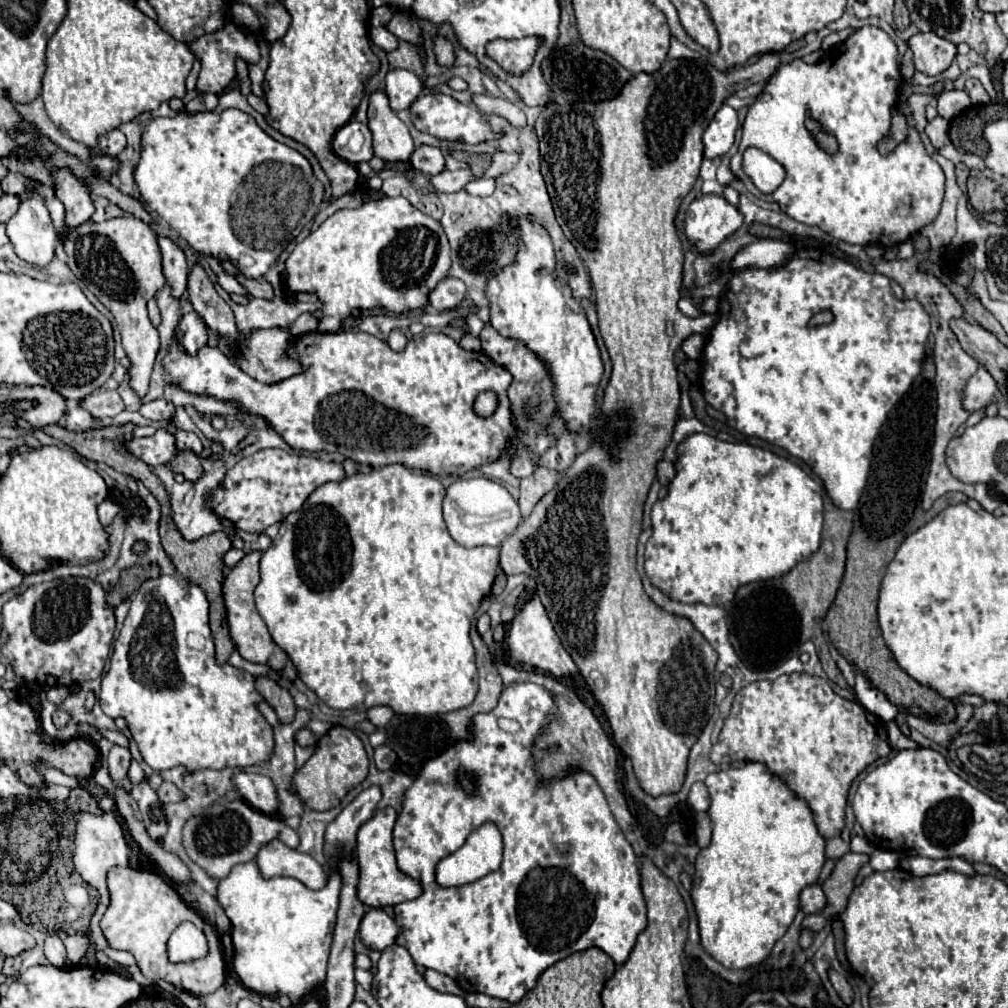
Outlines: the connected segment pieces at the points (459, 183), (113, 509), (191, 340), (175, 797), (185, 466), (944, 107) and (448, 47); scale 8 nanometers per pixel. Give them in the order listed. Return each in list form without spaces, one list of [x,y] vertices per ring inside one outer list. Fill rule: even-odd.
[[[459,169],[459,171],[437,173],[429,177],[429,183],[437,193],[455,193],[455,191],[461,191],[471,179],[473,179],[473,173],[469,169]]]
[[[105,499],[105,501],[97,507],[97,513],[99,513],[101,523],[103,523],[103,525],[109,525],[109,523],[113,521],[113,517],[119,513],[119,505],[113,503],[113,501],[109,501],[109,499]]]
[[[187,313],[181,317],[175,329],[175,339],[181,341],[181,347],[185,349],[185,353],[197,353],[197,349],[207,345],[209,331],[197,313]]]
[[[167,781],[161,783],[161,787],[157,789],[157,795],[159,795],[161,803],[169,803],[169,801],[179,801],[181,799],[181,791],[173,783],[167,783]]]
[[[191,449],[177,451],[177,455],[169,461],[169,467],[171,467],[173,473],[181,473],[189,481],[199,479],[201,473],[203,473],[203,467],[199,463],[199,457]]]
[[[951,89],[951,91],[943,91],[937,97],[937,111],[941,117],[945,119],[953,119],[955,115],[959,115],[963,109],[971,107],[971,99],[967,95],[967,91],[961,89]]]
[[[441,35],[433,37],[433,51],[435,51],[435,59],[441,67],[453,67],[455,63],[455,45]]]

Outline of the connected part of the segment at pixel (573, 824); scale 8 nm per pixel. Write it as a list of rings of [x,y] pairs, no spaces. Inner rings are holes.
[[[513,681],[511,685],[507,685],[499,697],[499,703],[495,709],[487,711],[487,713],[477,713],[473,719],[471,719],[471,739],[461,739],[457,741],[451,749],[447,749],[445,753],[441,753],[439,757],[435,757],[433,761],[427,761],[421,769],[421,773],[417,775],[415,783],[405,791],[403,795],[403,807],[401,807],[401,813],[395,821],[395,829],[393,829],[393,845],[395,845],[395,853],[397,853],[397,863],[399,863],[399,869],[411,877],[411,879],[417,879],[423,887],[423,893],[417,897],[417,899],[411,899],[411,901],[403,901],[403,903],[397,903],[393,907],[393,913],[395,913],[395,921],[397,925],[401,925],[403,933],[399,935],[397,943],[403,945],[409,955],[413,957],[413,961],[425,969],[435,969],[443,975],[449,975],[451,979],[455,979],[463,991],[467,993],[483,993],[483,995],[489,995],[489,997],[497,997],[497,999],[505,999],[509,1003],[517,1003],[521,1001],[521,997],[531,991],[537,983],[537,977],[547,969],[551,967],[553,963],[573,955],[573,953],[579,953],[579,951],[585,951],[585,949],[591,949],[591,947],[599,947],[601,951],[605,951],[609,957],[615,959],[617,965],[625,963],[633,945],[635,945],[635,939],[637,935],[645,929],[647,925],[647,909],[645,909],[645,901],[643,901],[643,893],[641,893],[641,885],[639,885],[639,861],[637,861],[637,855],[633,851],[633,847],[629,845],[629,841],[625,839],[625,835],[621,833],[621,827],[617,825],[611,809],[609,809],[609,803],[605,801],[605,793],[601,793],[601,785],[597,785],[597,779],[595,777],[589,777],[589,773],[585,773],[583,769],[569,769],[569,773],[565,777],[557,777],[557,781],[541,781],[537,777],[537,771],[533,769],[533,753],[531,753],[531,747],[533,747],[533,741],[545,733],[545,725],[549,725],[549,717],[553,717],[553,713],[557,713],[557,705],[553,705],[553,693],[549,693],[549,689],[541,689],[541,685],[537,683],[531,683],[531,681]],[[461,771],[467,771],[475,777],[475,787],[471,791],[467,791],[457,779],[459,779],[459,773]],[[483,823],[495,823],[503,835],[503,863],[497,871],[473,881],[473,883],[467,883],[467,885],[461,885],[461,887],[449,887],[449,889],[443,889],[435,883],[435,865],[447,857],[449,853],[457,851],[465,841],[467,837],[477,829],[481,827]]]

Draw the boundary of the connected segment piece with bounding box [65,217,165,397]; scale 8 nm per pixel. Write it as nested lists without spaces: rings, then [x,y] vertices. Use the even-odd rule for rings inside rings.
[[[115,217],[105,223],[87,221],[71,231],[65,241],[65,253],[71,271],[83,279],[87,289],[113,313],[121,329],[123,349],[133,365],[129,385],[143,397],[149,389],[153,361],[159,351],[159,335],[149,319],[145,319],[145,305],[165,285],[155,231],[137,217]],[[131,279],[135,287],[131,287]]]

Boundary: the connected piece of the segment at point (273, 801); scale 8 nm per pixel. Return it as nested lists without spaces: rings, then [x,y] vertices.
[[[239,771],[233,775],[233,783],[253,809],[265,815],[275,815],[279,811],[277,787],[269,777],[259,775],[259,773]]]

